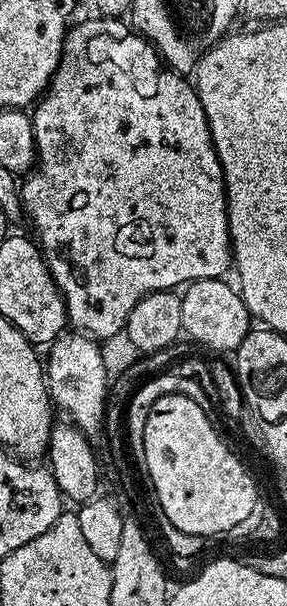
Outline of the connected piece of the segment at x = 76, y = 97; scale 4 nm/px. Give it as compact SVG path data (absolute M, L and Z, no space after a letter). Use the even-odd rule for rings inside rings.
M94 17L95 18L87 18L84 22L77 23L76 26L74 23L74 25L68 29L67 38L63 42L63 55L59 61L59 67L55 70L55 75L51 77L51 83L49 83L46 90L43 91L43 97L40 98L38 102L34 103L33 113L31 114L31 123L33 132L35 133L35 157L37 161L30 173L28 173L21 182L21 210L25 215L25 218L27 214L28 220L31 221L32 228L35 229L36 235L34 234L34 237L37 239L38 245L41 247L42 253L45 255L46 261L49 263L51 277L55 279L55 284L59 288L59 293L63 295L63 303L67 306L68 323L70 323L80 335L86 336L91 340L100 340L99 338L111 338L114 334L122 335L127 321L129 320L129 312L133 312L133 308L146 296L146 294L152 294L158 290L174 291L176 288L182 287L184 284L200 282L206 278L223 278L224 275L226 275L226 270L230 271L232 269L233 259L231 256L229 224L227 223L227 189L225 188L225 180L223 179L223 169L217 160L217 150L213 148L213 144L211 143L209 124L207 123L205 112L201 108L199 93L184 75L175 73L174 70L168 68L164 63L163 67L162 64L159 63L162 62L161 55L156 52L155 47L152 46L142 34L132 29L122 17Z

